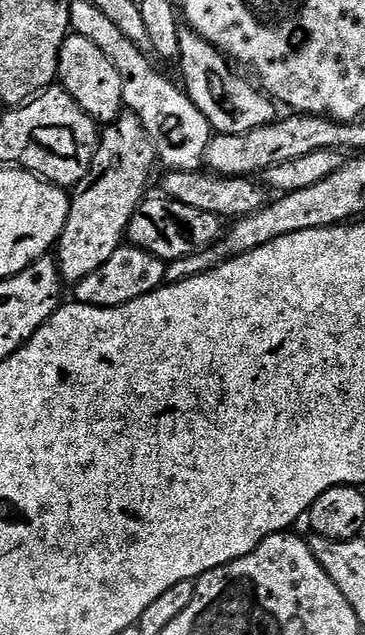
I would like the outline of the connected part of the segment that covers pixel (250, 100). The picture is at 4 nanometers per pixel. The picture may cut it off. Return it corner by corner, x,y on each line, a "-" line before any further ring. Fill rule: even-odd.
181,27
178,31
178,55
182,88
194,103
194,107
198,107
202,115
206,115
210,127
217,134
242,135
277,120
277,106
273,98
257,88
251,80
248,82
246,78
239,77
231,69
233,66
229,58
214,48
209,41
202,39
202,35
190,28

